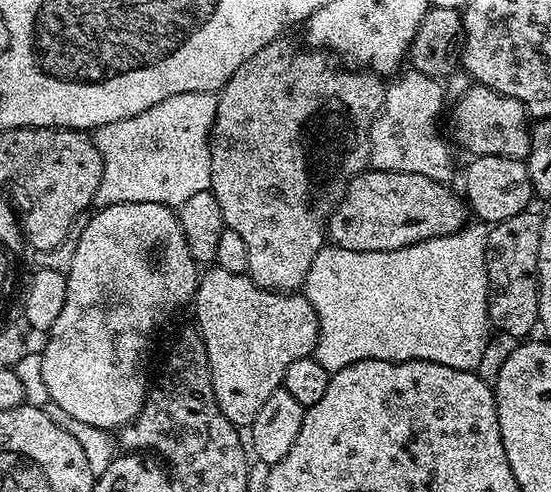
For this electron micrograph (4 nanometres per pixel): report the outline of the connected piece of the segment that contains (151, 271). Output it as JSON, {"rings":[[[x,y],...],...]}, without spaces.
{"rings":[[[110,204],[95,209],[85,222],[86,227],[77,231],[79,243],[70,269],[65,272],[68,296],[64,296],[64,308],[45,335],[46,347],[40,350],[44,382],[51,402],[60,404],[64,412],[84,424],[114,432],[142,411],[148,393],[142,353],[150,342],[150,333],[177,306],[185,302],[187,305],[193,299],[198,291],[200,266],[188,252],[177,213],[164,204]]]}

